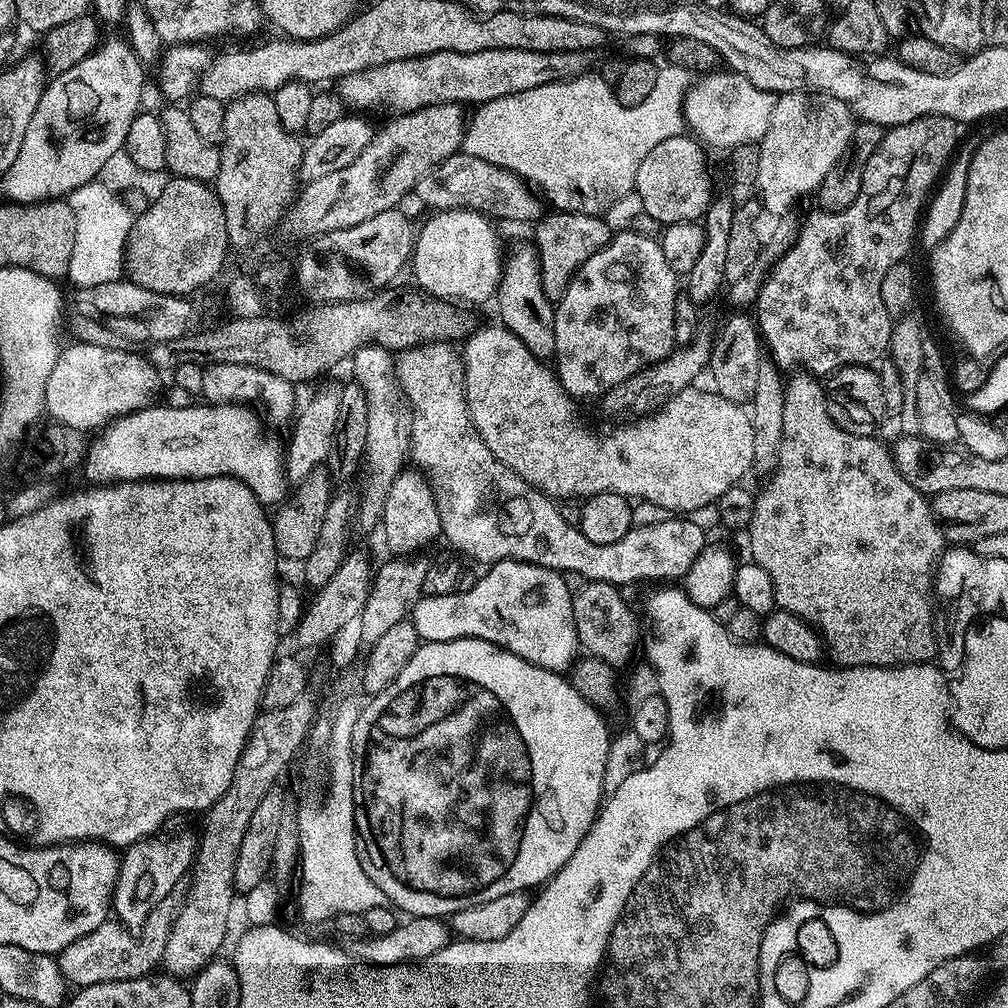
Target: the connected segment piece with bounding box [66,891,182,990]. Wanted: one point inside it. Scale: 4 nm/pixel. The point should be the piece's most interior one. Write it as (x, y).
(111, 952)

